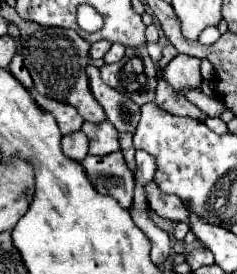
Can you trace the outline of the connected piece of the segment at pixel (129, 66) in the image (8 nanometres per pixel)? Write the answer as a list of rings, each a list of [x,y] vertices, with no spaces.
[[[147,44],[127,48],[125,56],[115,64],[103,64],[101,78],[111,88],[125,92],[139,106],[155,100],[157,70],[147,54]]]

